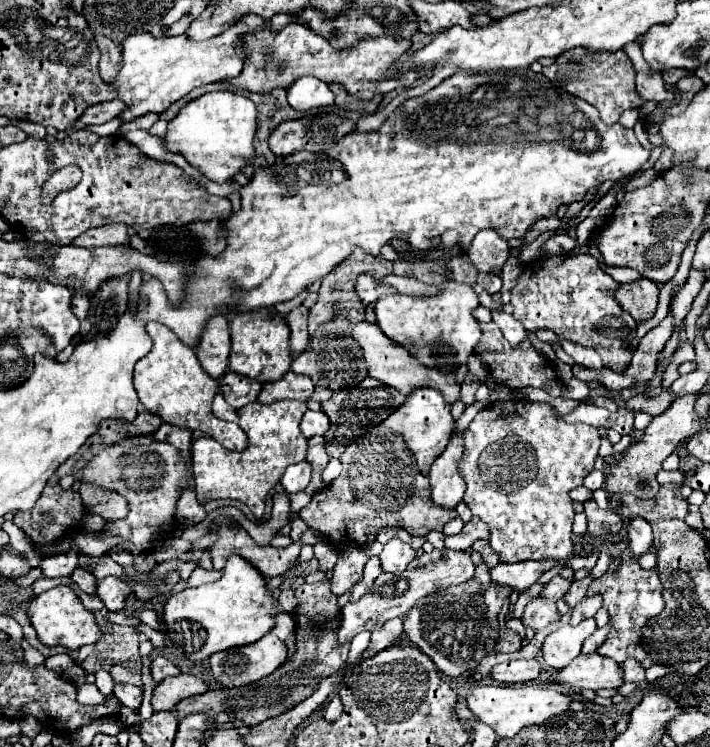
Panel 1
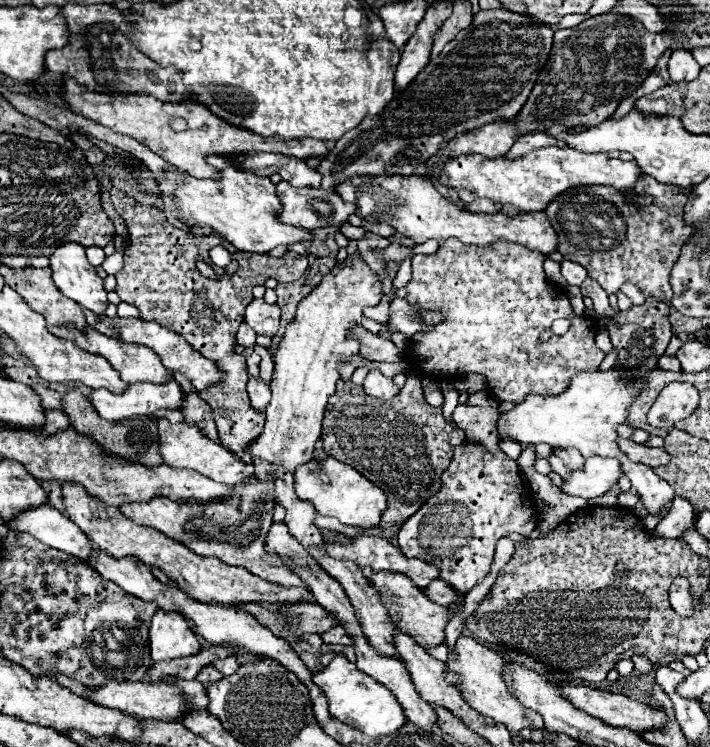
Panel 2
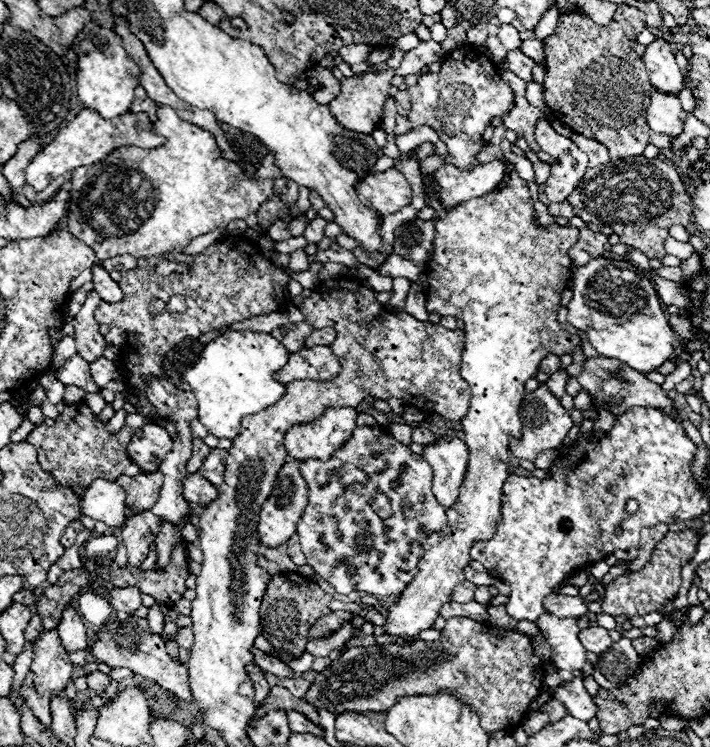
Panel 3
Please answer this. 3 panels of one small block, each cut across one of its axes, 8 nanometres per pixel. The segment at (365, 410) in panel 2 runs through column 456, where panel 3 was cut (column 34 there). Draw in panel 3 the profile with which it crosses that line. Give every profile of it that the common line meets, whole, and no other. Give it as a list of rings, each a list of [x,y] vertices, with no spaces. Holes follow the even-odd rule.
[[[76,402],[68,406],[58,418],[44,418],[40,426],[36,426],[28,434],[28,442],[38,452],[38,462],[44,470],[52,472],[54,480],[60,482],[66,488],[72,488],[74,484],[80,484],[88,488],[92,480],[104,478],[104,480],[116,480],[122,474],[140,474],[142,470],[132,464],[132,460],[126,454],[126,446],[130,442],[132,428],[124,426],[118,434],[108,434],[104,430],[104,424],[96,420],[96,416],[90,412],[90,408],[84,402]]]

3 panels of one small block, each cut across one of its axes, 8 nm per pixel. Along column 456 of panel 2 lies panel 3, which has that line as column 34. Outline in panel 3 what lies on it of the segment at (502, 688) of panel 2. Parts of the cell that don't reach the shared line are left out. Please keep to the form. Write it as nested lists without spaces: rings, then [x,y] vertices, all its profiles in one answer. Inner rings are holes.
[[[56,630],[42,632],[32,642],[32,674],[34,674],[34,686],[38,694],[52,694],[66,688],[66,684],[72,680],[74,666],[68,664],[68,652],[60,644]]]

